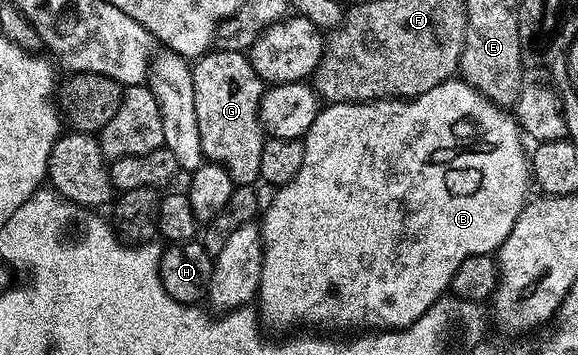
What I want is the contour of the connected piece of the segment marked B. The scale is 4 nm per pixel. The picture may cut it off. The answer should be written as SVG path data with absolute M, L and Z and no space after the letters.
M455 77L455 78L453 78L453 79L446 79L446 80L445 80L445 81L444 81L444 82L443 82L443 83L441 83L441 84L440 84L440 85L436 85L436 89L428 89L428 93L424 93L424 94L423 94L423 95L417 95L417 96L416 96L416 98L415 98L415 99L377 99L377 100L376 100L376 101L375 101L375 102L374 102L374 103L331 103L331 104L329 104L329 105L326 105L326 106L323 106L323 107L322 107L322 108L321 108L321 110L319 110L319 112L318 112L318 116L317 116L317 117L316 117L316 121L312 121L312 129L311 129L311 130L310 130L310 132L309 132L309 133L308 133L308 134L307 134L307 135L305 135L305 136L304 136L304 142L305 142L305 144L306 144L306 148L305 148L305 149L304 149L304 165L300 165L300 173L296 173L296 177L292 177L292 181L288 181L288 185L284 185L284 186L283 186L283 187L279 187L279 188L277 188L277 190L275 190L275 191L274 191L274 192L273 192L273 194L271 194L271 195L274 195L274 196L272 196L272 197L271 197L271 199L270 199L270 204L268 204L268 205L267 205L267 207L266 207L266 204L265 204L265 207L264 207L264 210L263 210L263 211L262 211L262 212L261 212L261 215L260 215L260 226L261 226L261 229L262 229L262 272L261 272L261 273L260 273L260 285L259 285L259 286L258 286L258 294L257 294L257 296L256 296L256 310L257 310L257 312L258 312L258 314L259 314L259 316L260 316L260 319L261 319L261 322L262 322L262 323L263 323L263 324L265 324L265 326L266 326L266 327L267 327L267 328L270 328L270 327L294 327L294 328L290 328L290 329L298 329L298 328L301 328L301 327L298 327L298 326L300 326L300 325L301 325L301 323L303 323L303 325L304 325L304 326L306 326L306 327L303 327L303 328L306 328L306 329L322 329L322 328L318 328L318 327L358 327L358 328L354 328L354 329L373 329L373 330L374 330L374 331L398 331L398 330L399 330L399 329L401 329L401 327L407 327L407 326L408 326L408 325L412 325L412 321L416 321L416 317L420 317L420 316L421 316L421 315L422 315L422 314L424 314L424 313L425 313L425 311L427 311L427 310L428 310L428 309L429 309L429 307L431 307L431 305L433 305L433 303L435 303L435 302L436 302L436 301L437 301L437 299L440 299L440 298L442 298L442 296L443 296L443 295L445 295L445 294L447 294L447 292L449 292L449 290L450 290L450 282L451 282L451 281L452 281L452 273L456 273L456 268L458 268L458 266L460 266L460 265L461 265L461 264L462 264L462 263L463 263L463 262L464 262L464 261L465 261L465 260L466 260L466 258L467 258L467 257L476 257L476 256L477 256L477 255L494 255L494 254L495 254L495 252L497 252L497 250L498 250L498 248L499 248L499 247L501 247L501 246L502 246L502 242L503 242L503 241L504 241L504 240L505 240L505 239L506 239L506 238L507 238L507 237L508 237L508 233L512 233L512 225L516 225L516 217L520 217L520 213L521 213L521 212L522 212L522 209L523 209L523 207L525 207L525 206L526 206L526 204L527 204L527 202L528 202L528 194L527 194L527 195L526 195L526 186L528 186L528 185L529 185L529 186L531 186L531 183L532 183L532 176L531 176L531 174L530 174L530 160L529 160L529 158L528 158L528 147L527 147L527 151L526 151L526 147L525 147L525 145L524 145L524 144L522 144L522 142L524 142L524 136L523 136L523 134L522 134L522 132L521 132L521 130L520 130L520 128L519 128L519 125L518 125L518 120L517 120L517 119L515 119L515 118L514 118L514 116L513 116L513 114L511 114L511 112L510 112L510 111L509 111L509 110L506 110L506 109L503 109L503 108L501 108L501 107L497 107L497 106L496 106L496 104L495 104L495 103L493 103L493 101L491 101L491 99L489 99L489 98L488 98L488 97L484 97L484 96L483 96L483 95L482 95L482 94L480 94L480 93L479 93L479 91L477 91L477 89L475 89L475 88L474 88L474 87L473 87L473 86L472 86L472 85L468 85L468 84L467 84L467 83L466 83L466 82L465 82L465 81L463 81L463 80L462 80L462 79L461 79L461 78L458 78L458 77Z

